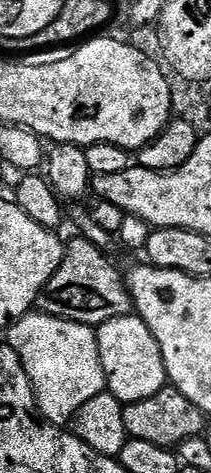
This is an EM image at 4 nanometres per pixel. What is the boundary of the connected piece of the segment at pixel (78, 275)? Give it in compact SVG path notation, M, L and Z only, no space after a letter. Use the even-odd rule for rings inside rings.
M73 237L66 242L61 267L57 267L53 279L39 293L38 312L92 327L104 325L109 319L132 316L131 293L121 269L119 273L118 267L106 257L108 254L86 238Z

